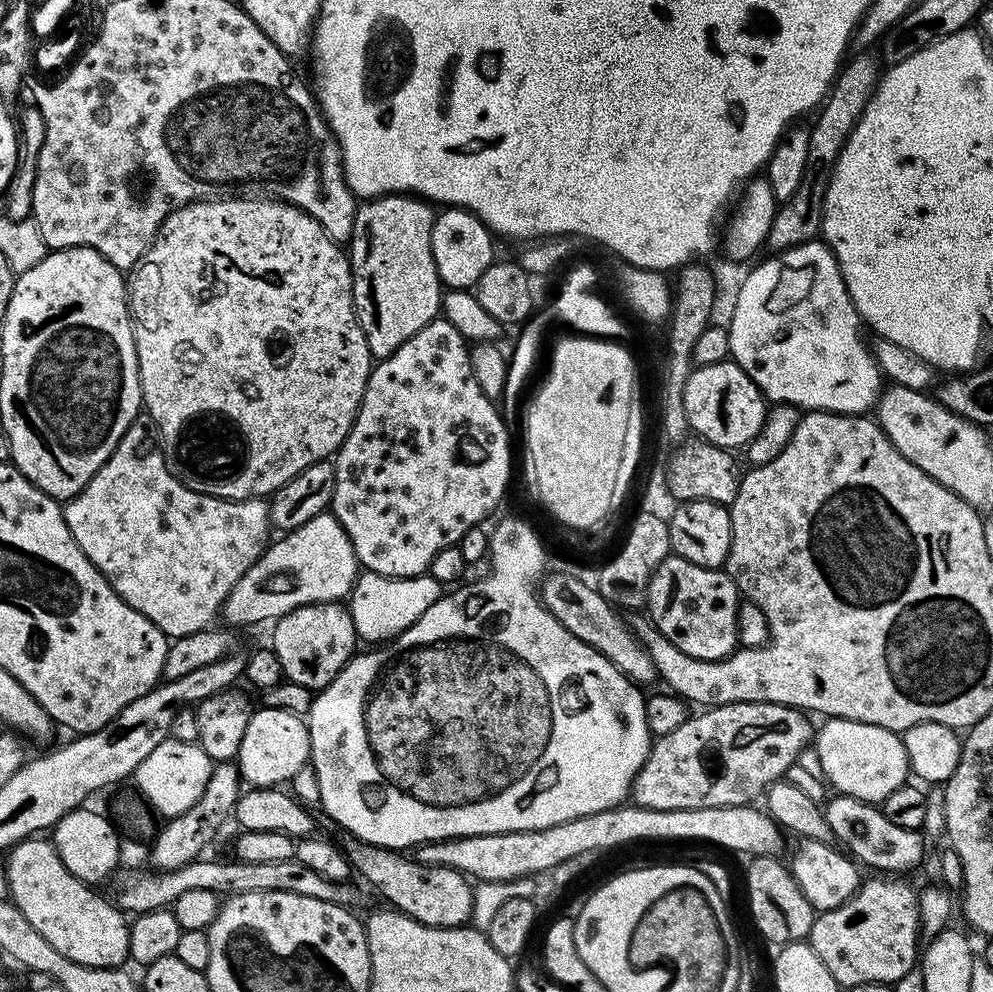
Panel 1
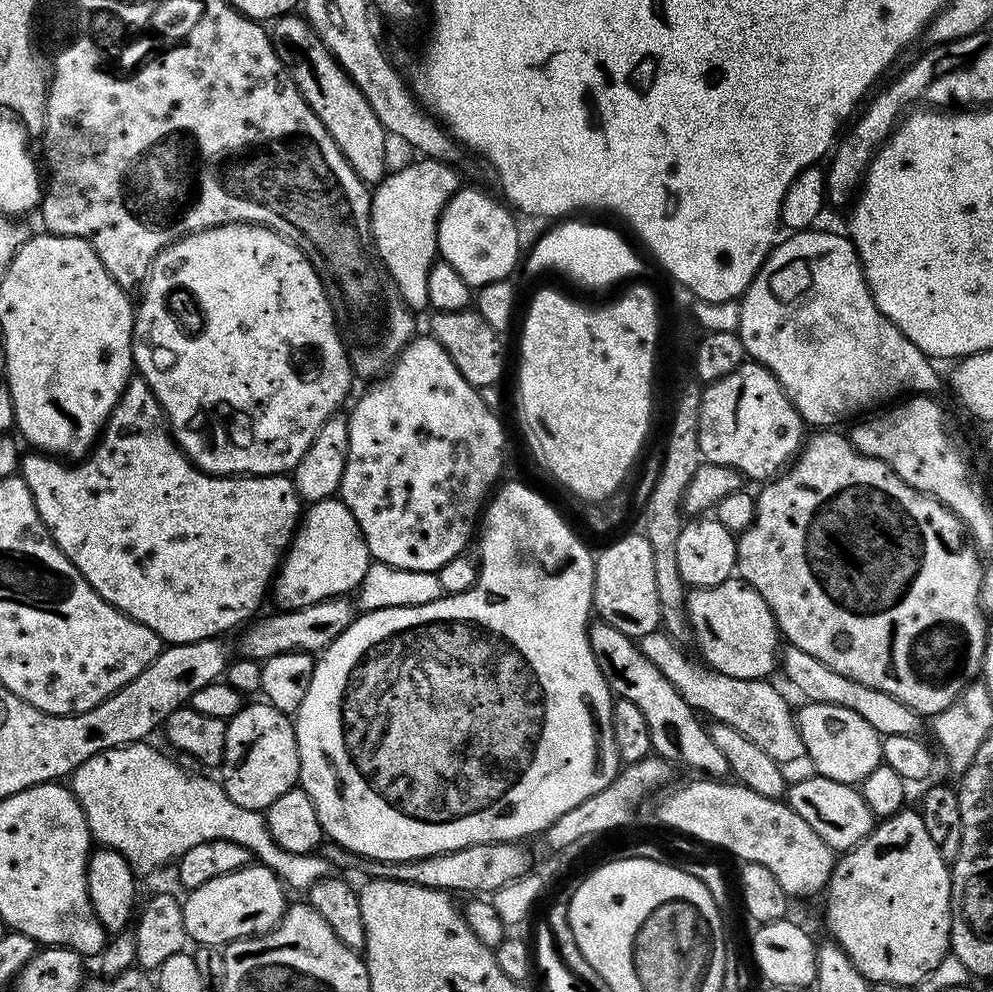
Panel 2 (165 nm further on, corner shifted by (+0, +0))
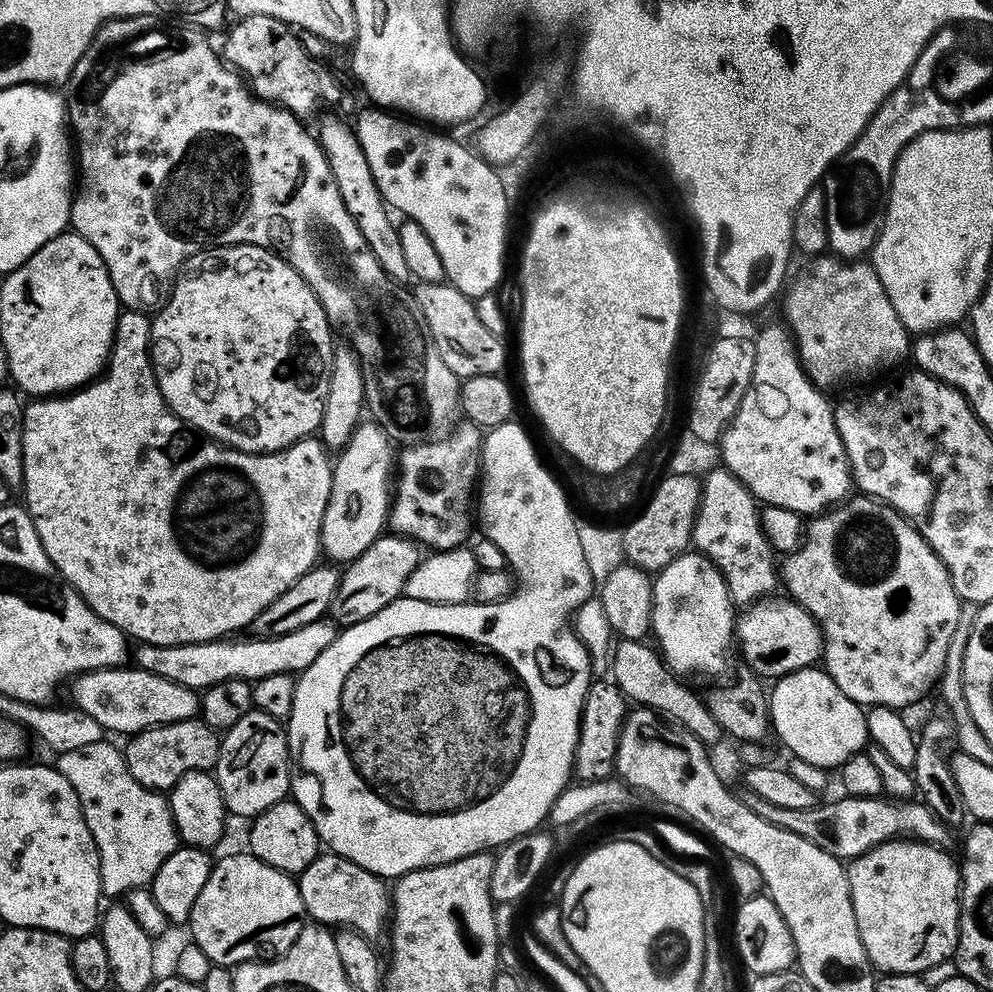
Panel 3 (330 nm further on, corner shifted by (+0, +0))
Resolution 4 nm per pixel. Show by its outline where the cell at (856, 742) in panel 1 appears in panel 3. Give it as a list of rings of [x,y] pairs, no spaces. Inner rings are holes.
[[[823,667],[794,670],[779,677],[770,688],[772,732],[797,760],[805,760],[825,770],[839,769],[851,756],[865,751],[868,739],[868,718],[865,709],[856,704],[830,678]]]

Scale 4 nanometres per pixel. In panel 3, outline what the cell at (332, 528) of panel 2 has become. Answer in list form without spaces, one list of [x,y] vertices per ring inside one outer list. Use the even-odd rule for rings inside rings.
[[[362,422],[350,442],[334,460],[330,498],[322,518],[320,547],[329,561],[351,562],[385,531],[390,511],[390,485],[394,480],[393,441],[379,423]]]

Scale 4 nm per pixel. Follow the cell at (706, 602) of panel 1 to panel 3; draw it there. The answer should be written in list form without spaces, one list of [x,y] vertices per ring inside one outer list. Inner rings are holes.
[[[765,598],[747,605],[735,617],[734,640],[751,671],[761,678],[779,678],[794,670],[811,668],[822,656],[822,633],[803,606],[791,598]]]

